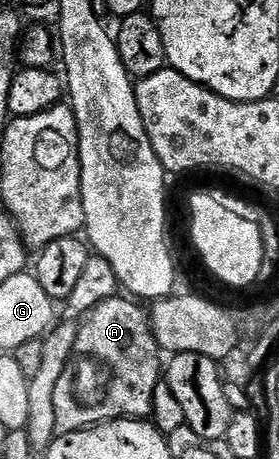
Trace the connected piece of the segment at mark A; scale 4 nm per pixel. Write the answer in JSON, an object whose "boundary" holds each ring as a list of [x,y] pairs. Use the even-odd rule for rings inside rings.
{"boundary":[[[116,294],[96,304],[82,317],[74,351],[111,371],[111,389],[107,392],[107,400],[90,404],[76,399],[70,387],[60,387],[53,398],[56,433],[80,432],[82,428],[109,420],[142,420],[151,416],[153,394],[161,383],[161,351],[151,332],[148,313],[144,309],[142,312],[134,299],[126,299]]]}

